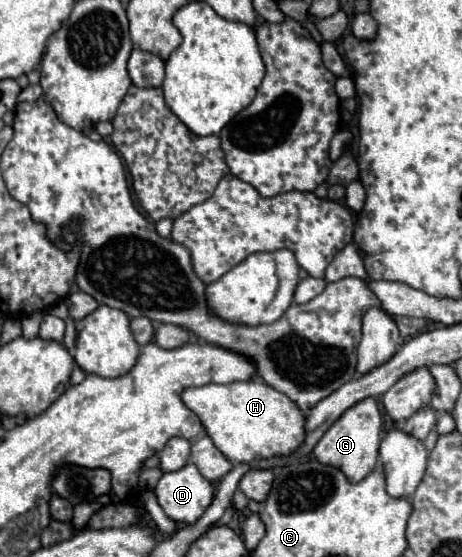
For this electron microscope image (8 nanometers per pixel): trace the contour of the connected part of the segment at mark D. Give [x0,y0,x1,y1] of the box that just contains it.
[155,463,213,525]

